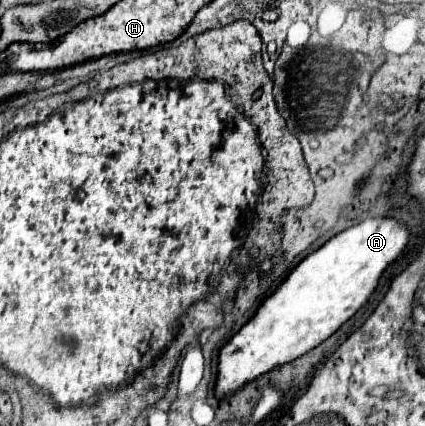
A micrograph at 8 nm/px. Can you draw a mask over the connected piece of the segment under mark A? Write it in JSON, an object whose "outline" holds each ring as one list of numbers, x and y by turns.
{"outline":[[366,219,306,255,288,277,264,299,252,319,220,349,216,399,228,399,250,381,290,363,346,323,372,295,382,271,396,261,408,243,408,229,396,219]]}

